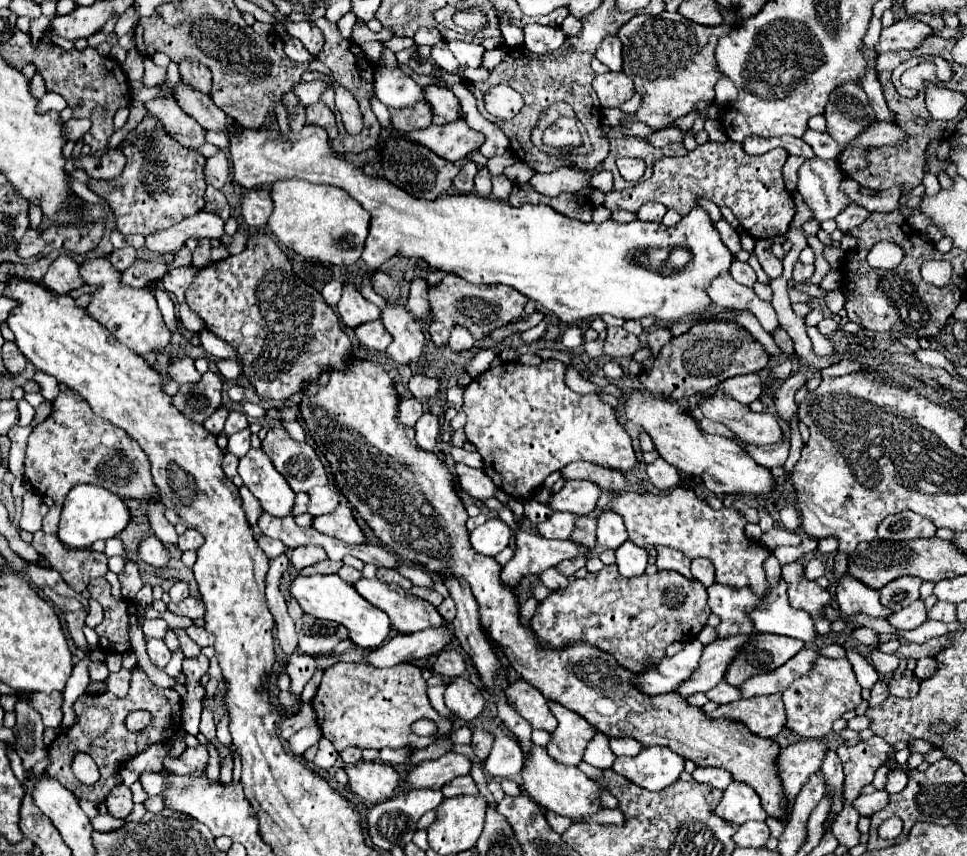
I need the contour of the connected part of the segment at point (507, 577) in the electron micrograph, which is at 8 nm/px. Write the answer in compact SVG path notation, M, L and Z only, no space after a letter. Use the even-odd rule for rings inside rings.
M520 531L516 535L516 553L502 567L502 583L506 583L506 587L518 587L524 577L540 575L542 571L556 567L564 559L588 553L590 549L580 547L572 541L552 541Z

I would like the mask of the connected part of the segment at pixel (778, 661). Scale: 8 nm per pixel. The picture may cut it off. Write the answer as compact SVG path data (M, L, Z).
M758 633L738 651L738 657L734 657L732 665L726 669L724 681L730 685L742 685L752 675L778 669L802 647L804 643L792 637Z

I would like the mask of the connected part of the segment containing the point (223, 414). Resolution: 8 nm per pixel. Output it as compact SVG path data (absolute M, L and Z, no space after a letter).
M220 407L220 409L216 409L206 421L204 421L204 429L210 433L216 433L216 435L220 435L222 433L222 429L224 429L224 421L226 421L226 417L228 417L228 409L226 407Z

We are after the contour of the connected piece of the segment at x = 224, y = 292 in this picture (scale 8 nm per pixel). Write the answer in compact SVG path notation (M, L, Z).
M250 235L242 253L200 269L186 289L186 303L204 321L208 331L234 347L242 361L242 375L246 381L258 395L272 401L286 401L302 389L304 381L314 381L324 369L344 369L352 353L350 339L342 331L338 315L324 303L322 295L294 277L288 257L276 241L266 235Z

